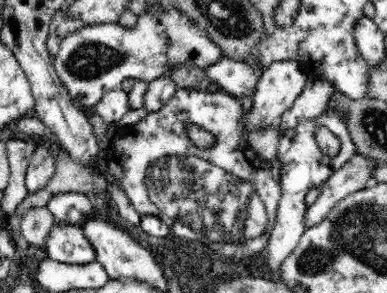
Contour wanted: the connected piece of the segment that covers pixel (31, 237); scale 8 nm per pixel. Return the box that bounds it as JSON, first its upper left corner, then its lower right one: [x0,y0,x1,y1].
[20,206,55,246]

